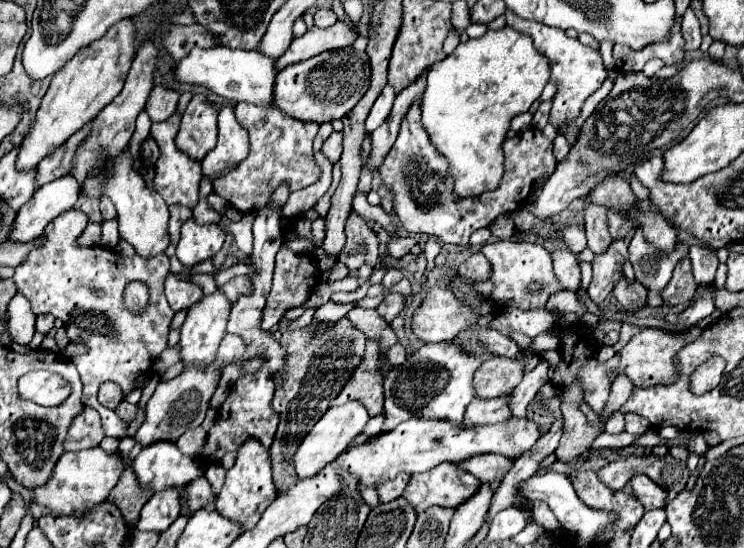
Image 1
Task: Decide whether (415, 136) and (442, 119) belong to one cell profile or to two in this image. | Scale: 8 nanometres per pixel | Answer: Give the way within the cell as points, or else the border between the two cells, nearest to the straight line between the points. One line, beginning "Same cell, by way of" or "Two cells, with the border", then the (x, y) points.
Two cells, with the border (421, 98), (421, 122), (424, 124), (433, 146), (436, 146), (437, 150), (447, 158), (449, 174), (453, 177)

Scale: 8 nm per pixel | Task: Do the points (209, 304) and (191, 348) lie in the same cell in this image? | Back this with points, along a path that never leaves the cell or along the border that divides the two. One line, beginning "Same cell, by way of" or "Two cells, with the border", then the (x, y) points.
Same cell, by way of (196, 339)

